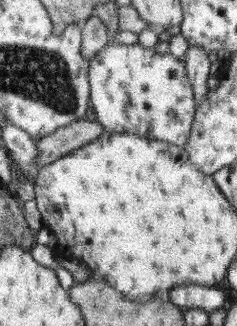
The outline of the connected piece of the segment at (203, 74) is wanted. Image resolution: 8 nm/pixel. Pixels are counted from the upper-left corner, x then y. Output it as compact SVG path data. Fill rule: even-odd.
M197 46L189 47L185 62L190 80L194 83L196 102L203 103L210 92L209 73L215 68L215 65L209 61L208 53Z

